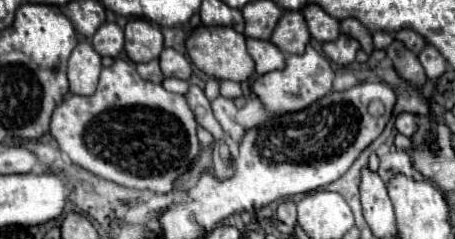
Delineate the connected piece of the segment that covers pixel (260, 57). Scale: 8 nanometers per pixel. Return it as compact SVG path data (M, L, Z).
M248 39L248 53L256 61L256 73L264 75L276 69L284 69L286 65L286 53L282 53L272 41L260 41L260 39Z

